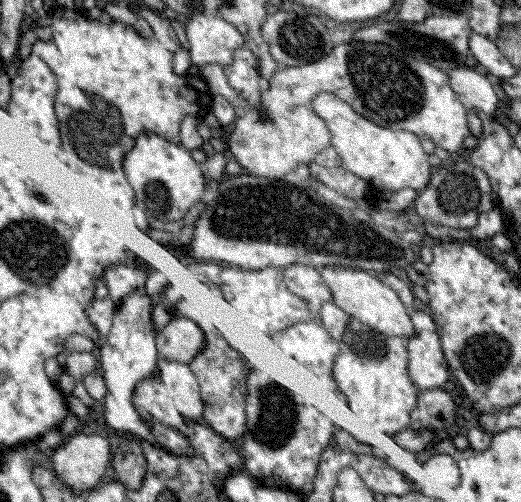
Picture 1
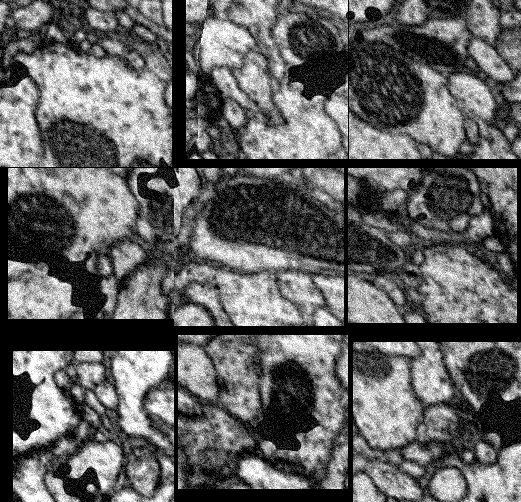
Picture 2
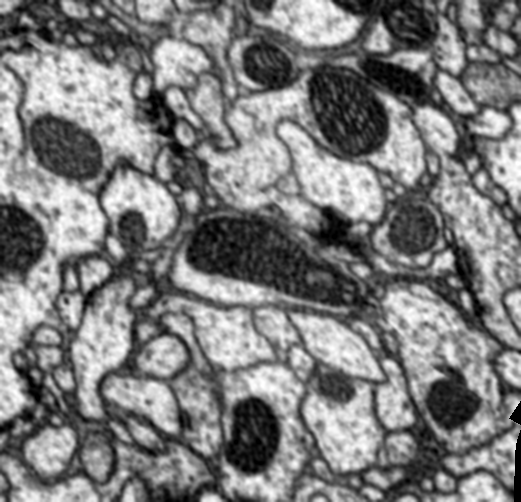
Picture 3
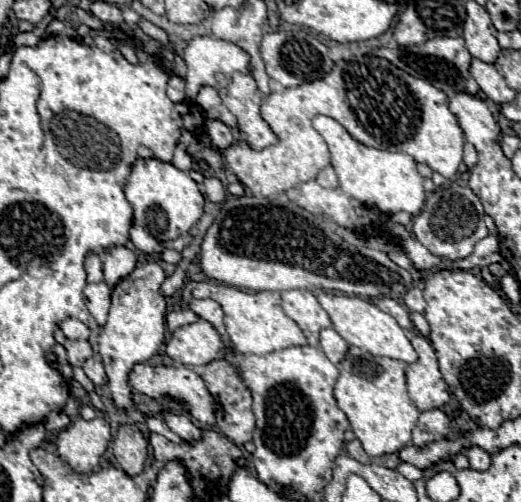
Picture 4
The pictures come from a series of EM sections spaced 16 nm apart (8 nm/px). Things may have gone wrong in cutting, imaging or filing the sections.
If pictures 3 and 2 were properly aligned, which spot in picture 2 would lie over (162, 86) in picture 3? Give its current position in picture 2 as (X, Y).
(209, 67)

